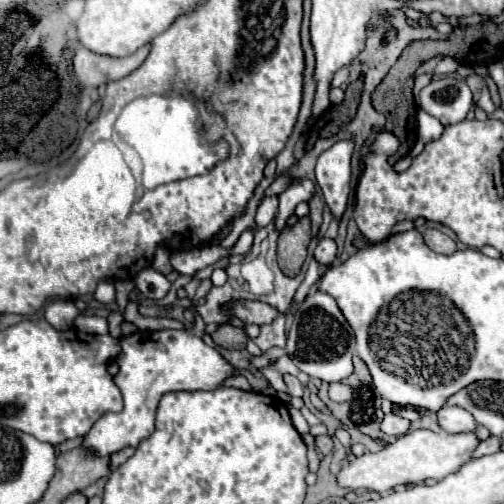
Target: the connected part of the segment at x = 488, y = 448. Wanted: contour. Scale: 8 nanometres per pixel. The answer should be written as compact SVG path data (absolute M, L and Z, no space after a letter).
M489 437L487 441L481 441L481 443L475 447L473 459L479 459L479 457L483 457L483 455L491 455L491 453L495 453L495 451L499 451L499 439L497 439L497 437Z

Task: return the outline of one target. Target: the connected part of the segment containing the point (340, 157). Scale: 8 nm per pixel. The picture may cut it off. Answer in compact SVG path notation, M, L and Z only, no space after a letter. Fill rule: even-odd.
M339 141L317 159L317 183L323 191L325 203L333 215L333 219L341 221L347 195L349 195L349 179L351 179L351 155L353 141Z

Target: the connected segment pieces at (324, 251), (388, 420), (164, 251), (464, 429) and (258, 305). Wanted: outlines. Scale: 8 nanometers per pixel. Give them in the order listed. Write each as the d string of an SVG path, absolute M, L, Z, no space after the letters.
M321 239L317 249L315 249L315 259L325 265L325 263L333 263L337 255L337 245L333 239Z
M389 413L385 414L380 423L380 428L387 435L397 435L399 437L399 435L403 435L409 429L409 421L395 413Z
M159 246L155 252L151 266L156 271L167 275L173 270L169 261L169 255L170 251L166 247Z
M443 407L437 415L441 429L447 433L469 433L477 427L473 415L461 407Z
M239 301L233 305L231 317L241 319L243 323L255 323L255 325L267 325L273 323L281 313L261 301Z

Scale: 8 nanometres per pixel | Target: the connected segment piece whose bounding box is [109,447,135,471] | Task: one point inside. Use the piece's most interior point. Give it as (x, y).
(116, 459)

